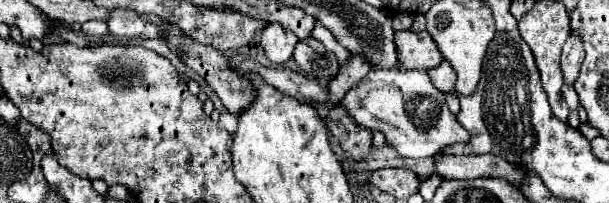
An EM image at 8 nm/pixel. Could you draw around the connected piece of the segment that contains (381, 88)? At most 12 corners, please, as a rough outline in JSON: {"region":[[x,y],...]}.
{"region":[[372,68],[336,106],[404,158],[468,132],[420,70]]}

